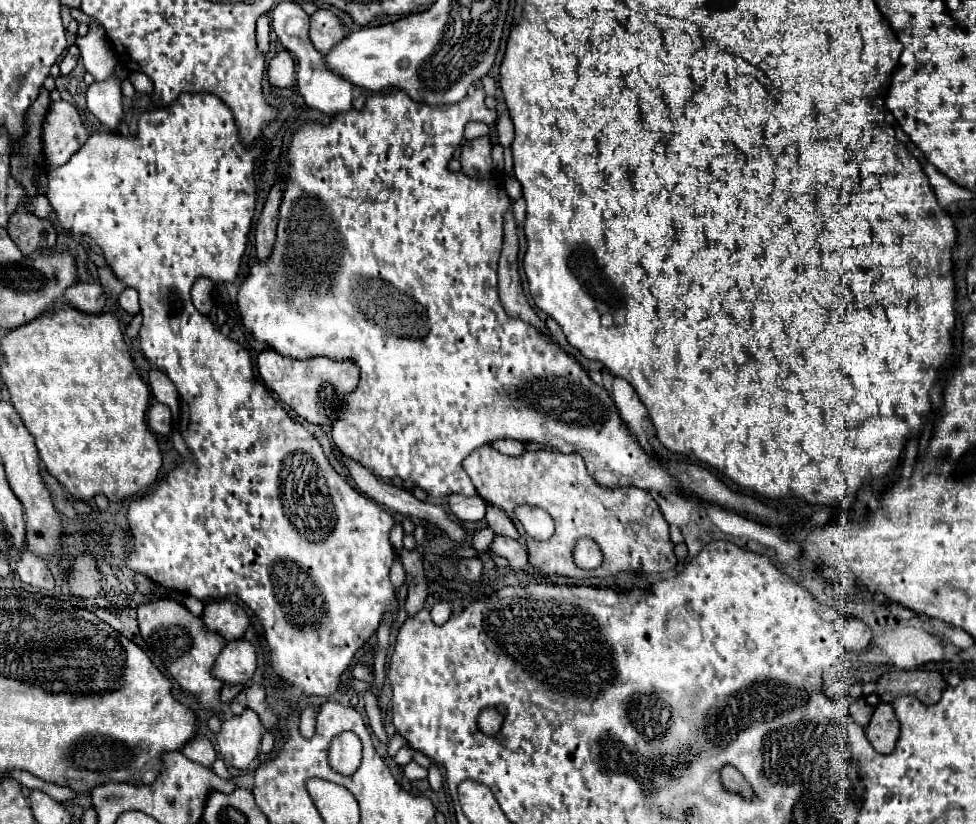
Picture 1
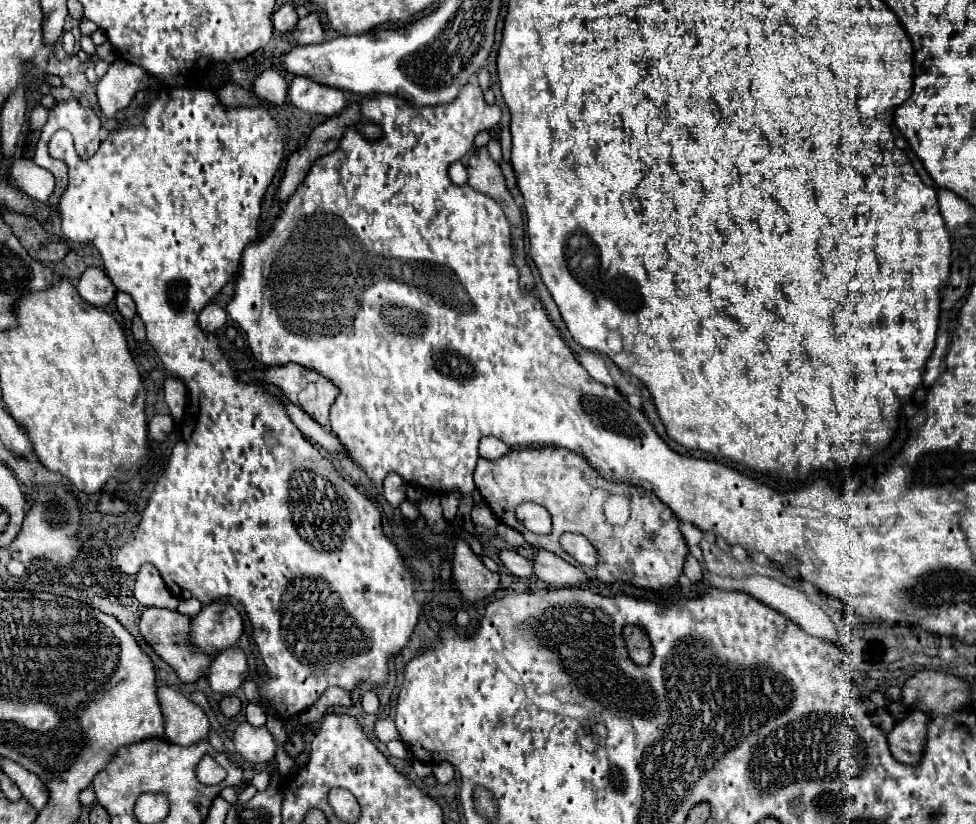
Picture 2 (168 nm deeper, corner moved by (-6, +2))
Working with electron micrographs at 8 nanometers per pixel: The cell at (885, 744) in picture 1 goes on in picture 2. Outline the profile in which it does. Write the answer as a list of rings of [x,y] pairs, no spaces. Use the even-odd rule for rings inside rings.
[[[910,710],[906,718],[896,722],[892,732],[886,734],[892,756],[902,764],[918,764],[926,738],[928,716],[922,710]]]

